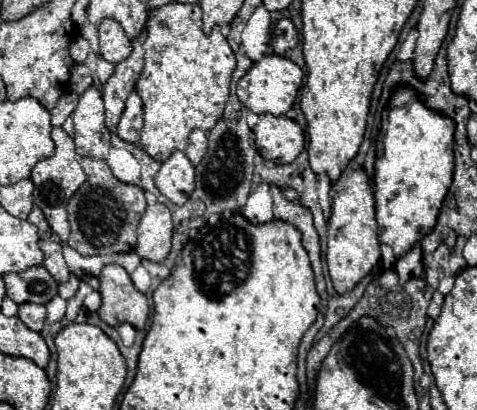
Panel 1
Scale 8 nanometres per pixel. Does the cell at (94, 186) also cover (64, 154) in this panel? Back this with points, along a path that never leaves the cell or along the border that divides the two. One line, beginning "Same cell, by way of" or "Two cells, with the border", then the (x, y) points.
Two cells, with the border (71, 198), (86, 180), (86, 174), (83, 172), (83, 167), (78, 161), (79, 156)

